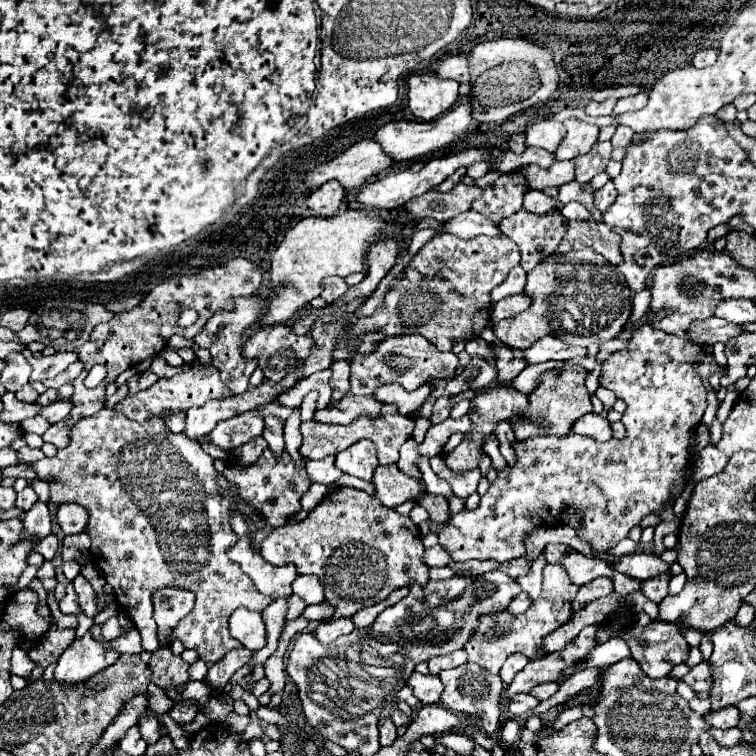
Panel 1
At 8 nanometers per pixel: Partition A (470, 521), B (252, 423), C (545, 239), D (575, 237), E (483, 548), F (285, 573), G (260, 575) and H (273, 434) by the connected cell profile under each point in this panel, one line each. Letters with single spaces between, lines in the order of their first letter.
A E
B
C
D
F G
H

